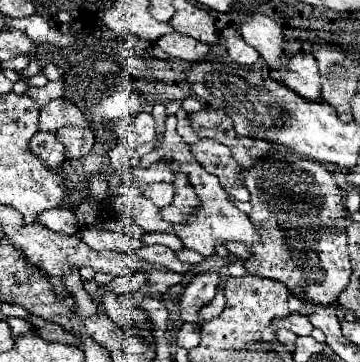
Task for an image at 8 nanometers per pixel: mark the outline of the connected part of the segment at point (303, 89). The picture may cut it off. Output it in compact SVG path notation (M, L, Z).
M305 52L293 54L285 64L285 74L281 82L289 86L293 92L303 96L305 100L321 100L319 98L319 70L315 58Z

